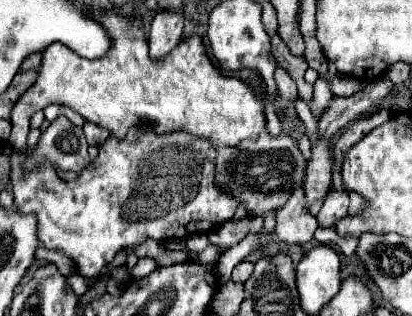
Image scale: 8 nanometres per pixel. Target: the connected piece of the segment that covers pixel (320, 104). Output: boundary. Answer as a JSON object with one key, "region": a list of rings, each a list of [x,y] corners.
{"region":[[[328,62],[328,74],[325,78],[319,78],[313,86],[313,98],[309,108],[317,121],[329,102],[336,98],[331,92],[331,77],[336,73],[335,65]]]}

